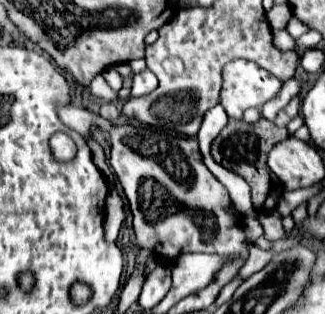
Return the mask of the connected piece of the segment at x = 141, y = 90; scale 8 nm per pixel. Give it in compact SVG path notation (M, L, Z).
M150 69L134 75L134 83L132 83L132 97L144 97L148 93L152 93L158 87L158 79L152 75Z

